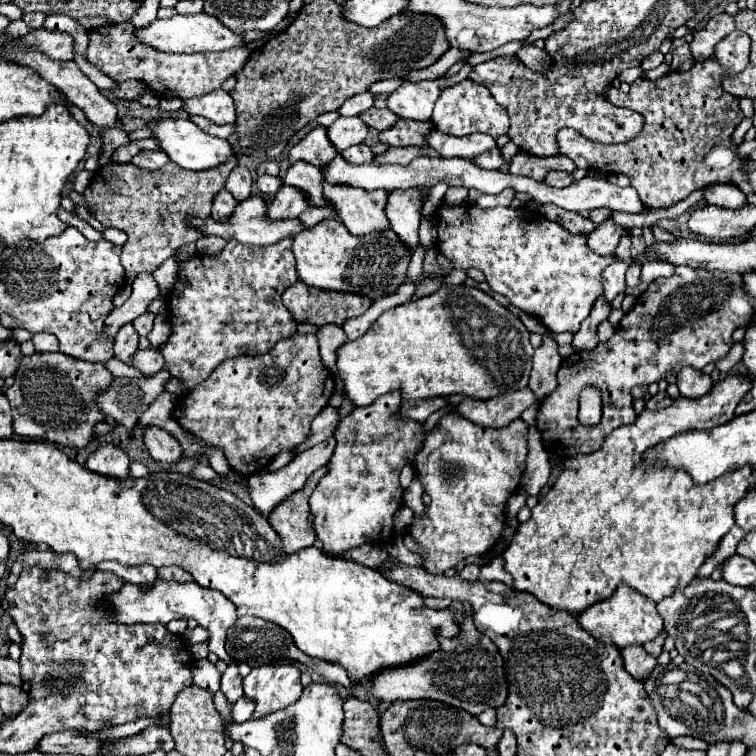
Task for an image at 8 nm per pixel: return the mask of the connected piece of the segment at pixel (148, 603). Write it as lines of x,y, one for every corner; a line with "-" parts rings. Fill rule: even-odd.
159,579
157,585
153,585
149,591
141,591
137,585
125,583
119,591
105,595
101,605
107,611
109,619
115,623
163,623
167,625
173,619
195,619
201,627
209,631
209,643
211,643
209,651
213,651
225,663
231,663
229,653
225,653
225,639
227,639
227,631
237,621
237,613
235,613
233,603
215,589
205,589
197,583
175,583
175,581
167,583

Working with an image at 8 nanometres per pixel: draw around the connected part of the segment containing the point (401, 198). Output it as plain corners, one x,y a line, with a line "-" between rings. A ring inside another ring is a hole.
397,189
397,191
391,191
389,193
389,199
387,199
387,217
389,217
389,223
391,223
391,229
397,231
397,235
401,235
401,239
405,239
405,243
413,243
413,249
415,245
419,243
419,221
421,221
421,191
417,189

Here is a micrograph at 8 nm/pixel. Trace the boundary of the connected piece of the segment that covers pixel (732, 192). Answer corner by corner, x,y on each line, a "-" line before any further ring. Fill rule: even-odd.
717,183
705,191
705,201
717,207
725,207
725,209
739,209
745,205
747,195
731,183
725,183
725,185

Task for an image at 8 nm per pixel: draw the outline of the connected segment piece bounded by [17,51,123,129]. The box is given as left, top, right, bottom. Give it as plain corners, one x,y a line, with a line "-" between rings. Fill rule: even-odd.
25,51
25,53
19,53
17,55
17,61
21,65
27,65
31,67
33,71
37,71
47,83
51,83
53,87
57,87
73,105
77,105
91,123
99,125
99,127
105,127
105,129
121,129
123,127
123,121
117,117
117,109
113,105
111,99
107,99
99,89
97,85
77,67
75,61
53,61
45,55
39,55
37,51

